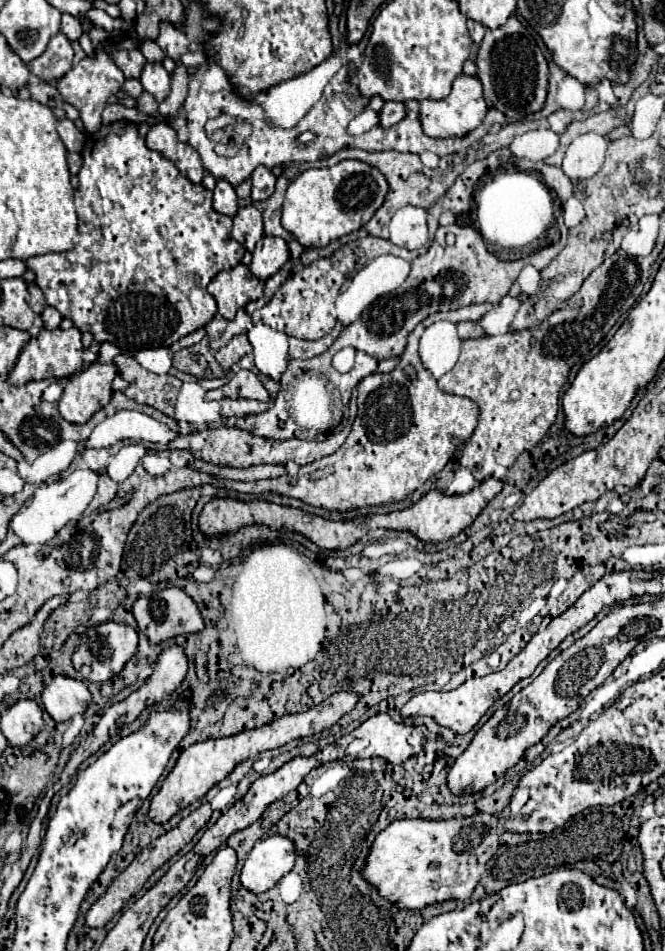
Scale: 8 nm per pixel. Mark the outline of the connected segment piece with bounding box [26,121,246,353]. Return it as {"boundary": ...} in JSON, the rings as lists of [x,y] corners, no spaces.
{"boundary":[[[114,121],[114,123],[104,123],[94,135],[88,135],[86,145],[82,149],[82,169],[78,173],[80,185],[74,193],[74,201],[76,201],[76,211],[78,211],[78,233],[80,233],[80,243],[64,253],[46,253],[46,255],[38,255],[38,257],[30,257],[26,259],[26,267],[36,275],[36,285],[44,291],[46,303],[52,305],[54,309],[60,311],[62,317],[72,319],[74,327],[78,327],[80,331],[90,331],[94,335],[94,339],[98,343],[114,343],[116,347],[136,353],[140,349],[158,349],[158,347],[170,347],[174,345],[180,337],[208,325],[214,315],[216,315],[216,299],[208,293],[208,283],[224,269],[232,269],[242,261],[244,255],[244,247],[240,243],[236,243],[230,235],[232,231],[232,219],[226,215],[218,215],[212,207],[212,191],[204,189],[202,185],[190,183],[190,179],[186,179],[184,175],[180,175],[180,171],[176,169],[176,165],[166,159],[164,155],[160,155],[158,151],[152,151],[146,147],[144,137],[138,133],[138,125],[132,121]]]}

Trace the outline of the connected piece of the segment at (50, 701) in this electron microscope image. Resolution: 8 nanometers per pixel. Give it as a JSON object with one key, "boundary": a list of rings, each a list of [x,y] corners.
{"boundary":[[[56,675],[42,691],[42,703],[54,721],[68,721],[84,713],[90,699],[86,683],[66,675]]]}

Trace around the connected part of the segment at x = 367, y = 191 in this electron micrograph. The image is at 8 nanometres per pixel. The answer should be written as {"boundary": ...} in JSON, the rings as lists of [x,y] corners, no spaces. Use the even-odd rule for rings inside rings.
{"boundary":[[[340,161],[334,167],[308,169],[286,189],[282,227],[304,247],[326,247],[334,239],[364,227],[384,203],[386,193],[386,177],[364,161]]]}

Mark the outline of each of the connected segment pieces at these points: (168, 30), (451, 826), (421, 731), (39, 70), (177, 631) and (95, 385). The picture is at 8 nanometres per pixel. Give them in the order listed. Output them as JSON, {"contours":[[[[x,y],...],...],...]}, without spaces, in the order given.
{"contours":[[[[162,21],[160,23],[160,33],[156,37],[156,43],[160,45],[160,49],[172,57],[176,63],[180,61],[180,57],[188,51],[188,39],[184,33],[180,33],[174,25]]],[[[476,813],[470,817],[454,817],[454,819],[398,819],[390,823],[382,833],[378,833],[362,877],[372,883],[380,897],[386,897],[394,903],[396,909],[422,909],[432,903],[440,903],[446,899],[466,899],[472,895],[474,887],[484,873],[486,861],[498,849],[498,815]]],[[[376,713],[374,717],[366,719],[358,729],[338,739],[334,745],[332,759],[364,759],[364,757],[384,757],[390,763],[402,763],[408,757],[422,751],[426,737],[426,725],[404,725],[396,723],[388,713]]],[[[58,33],[50,39],[48,49],[30,63],[30,71],[38,79],[50,83],[52,79],[60,79],[72,67],[72,59],[74,59],[74,49],[68,37],[64,33]]],[[[166,587],[166,589],[154,591],[150,597],[136,599],[132,613],[138,623],[138,629],[150,639],[150,643],[162,643],[170,637],[178,637],[182,633],[196,633],[204,629],[204,619],[198,605],[180,587]]],[[[100,361],[74,373],[58,401],[60,415],[70,423],[86,423],[94,411],[100,411],[110,401],[114,377],[116,365]]]]}

